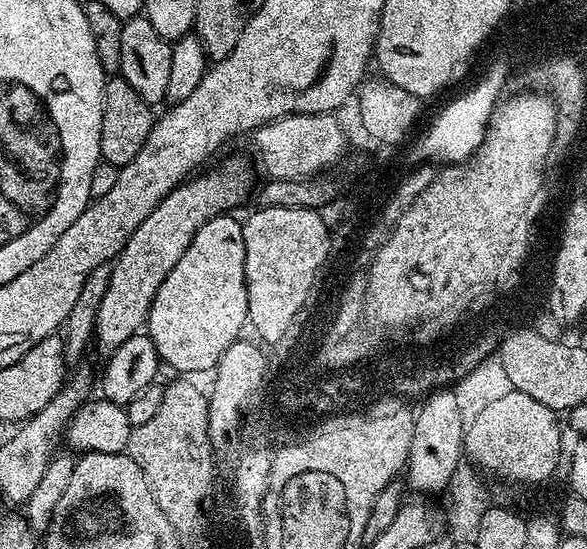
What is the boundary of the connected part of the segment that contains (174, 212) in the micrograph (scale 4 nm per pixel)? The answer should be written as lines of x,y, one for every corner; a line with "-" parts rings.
226,160
200,178
191,177
160,200
152,216
132,232
117,258
113,259
114,271
96,312
92,341
95,347
98,345
103,350
103,355
109,356
124,344
124,340
145,327
152,300
160,284
164,284
164,276
176,268
176,260
184,256
188,244
192,244
192,236
196,236
203,224
216,215
234,212
249,194
251,197
255,186
254,174
244,161

